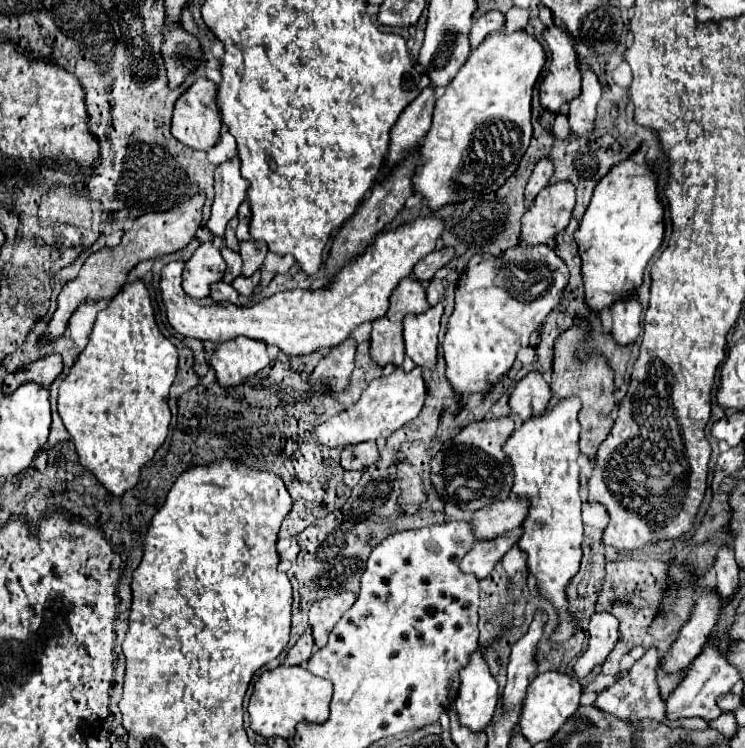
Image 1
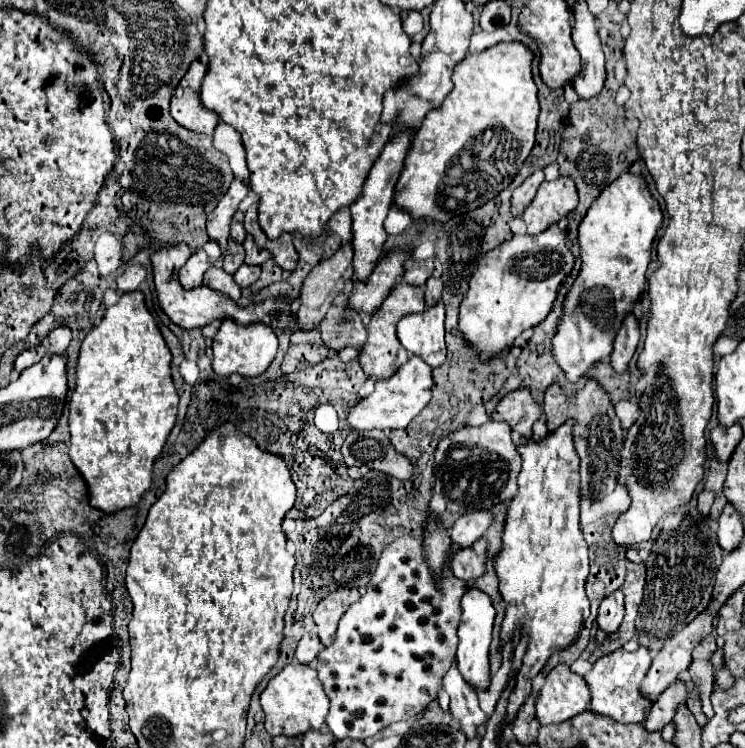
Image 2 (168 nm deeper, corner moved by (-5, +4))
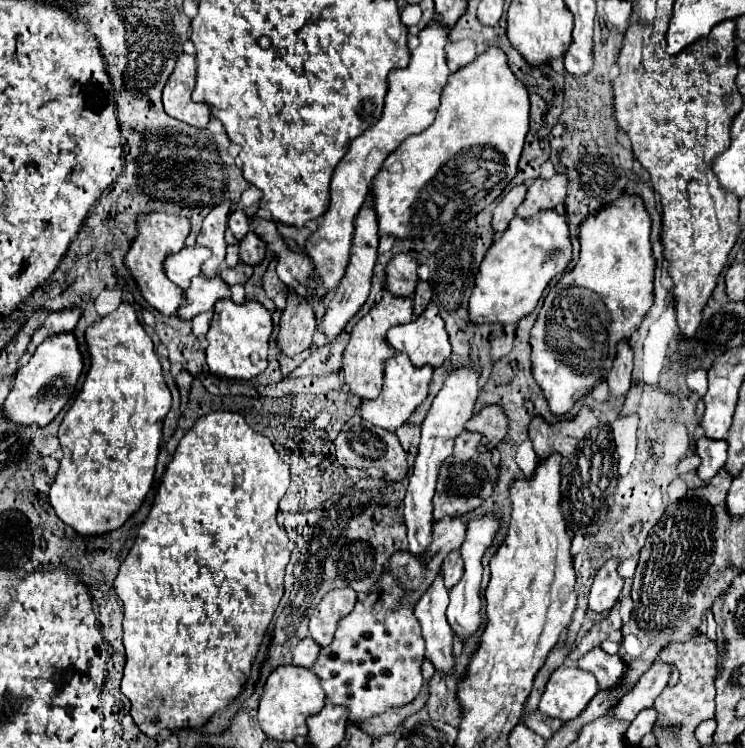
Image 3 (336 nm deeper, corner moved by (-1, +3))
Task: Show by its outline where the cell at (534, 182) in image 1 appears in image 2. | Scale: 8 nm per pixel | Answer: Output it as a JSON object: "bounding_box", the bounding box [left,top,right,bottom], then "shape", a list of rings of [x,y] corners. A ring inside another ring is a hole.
{"bounding_box":[512,170,544,216],"shape":[[[536,170],[532,176],[528,176],[524,180],[524,184],[520,188],[514,190],[514,196],[512,196],[512,214],[514,216],[522,216],[524,210],[528,208],[528,204],[534,200],[538,188],[540,188],[540,182],[544,182],[544,170]]]}

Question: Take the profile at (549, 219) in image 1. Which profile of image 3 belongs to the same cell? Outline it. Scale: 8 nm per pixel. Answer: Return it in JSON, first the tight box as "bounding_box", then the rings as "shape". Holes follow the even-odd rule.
{"bounding_box":[516,173,566,217],"shape":[[[556,173],[550,179],[538,177],[530,183],[526,199],[516,209],[516,215],[520,217],[532,217],[542,209],[554,209],[558,203],[566,199],[566,177]]]}

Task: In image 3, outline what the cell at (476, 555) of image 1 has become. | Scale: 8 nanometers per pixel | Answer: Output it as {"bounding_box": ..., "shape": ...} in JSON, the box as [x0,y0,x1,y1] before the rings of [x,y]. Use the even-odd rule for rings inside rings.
{"bounding_box":[440,551,464,589],"shape":[[[460,551],[448,553],[448,557],[444,559],[442,569],[440,569],[440,575],[444,577],[446,589],[452,589],[460,581],[462,573],[464,573],[464,563],[462,563],[462,557],[460,557]]]}

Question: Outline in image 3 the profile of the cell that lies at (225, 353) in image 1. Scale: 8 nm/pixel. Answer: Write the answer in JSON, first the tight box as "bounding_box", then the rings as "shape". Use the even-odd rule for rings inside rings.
{"bounding_box":[206,299,272,379],"shape":[[[220,299],[214,305],[210,331],[206,333],[208,349],[206,363],[214,375],[228,379],[252,379],[266,369],[268,341],[272,333],[270,311],[258,301],[234,303],[232,299]]]}

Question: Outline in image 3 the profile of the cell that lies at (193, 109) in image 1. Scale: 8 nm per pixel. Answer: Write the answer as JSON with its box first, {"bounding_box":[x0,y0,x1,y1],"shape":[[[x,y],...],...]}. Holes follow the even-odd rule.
{"bounding_box":[162,53,210,129],"shape":[[[180,53],[174,71],[164,87],[162,103],[164,103],[164,111],[170,117],[184,121],[192,127],[204,129],[210,121],[210,109],[208,105],[194,103],[190,99],[194,83],[196,83],[196,59],[194,55]]]}

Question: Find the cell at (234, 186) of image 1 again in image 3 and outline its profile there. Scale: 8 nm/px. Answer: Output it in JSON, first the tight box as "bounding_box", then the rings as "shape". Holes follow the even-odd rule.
{"bounding_box":[196,201,230,277],"shape":[[[224,201],[206,215],[206,219],[202,223],[202,229],[198,233],[196,243],[204,245],[204,247],[208,247],[212,251],[212,257],[202,265],[204,277],[218,275],[218,271],[220,271],[220,267],[224,263],[224,257],[226,257],[224,231],[226,231],[228,215],[230,215],[230,203]]]}

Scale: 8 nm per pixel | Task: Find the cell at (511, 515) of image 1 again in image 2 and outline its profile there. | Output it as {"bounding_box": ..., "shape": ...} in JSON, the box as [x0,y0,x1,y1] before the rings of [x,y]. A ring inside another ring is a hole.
{"bounding_box":[450,510,496,548],"shape":[[[476,510],[476,512],[460,516],[450,530],[452,542],[458,548],[470,546],[472,542],[476,542],[478,538],[482,538],[486,534],[486,530],[494,524],[494,520],[496,518],[494,518],[492,510]]]}

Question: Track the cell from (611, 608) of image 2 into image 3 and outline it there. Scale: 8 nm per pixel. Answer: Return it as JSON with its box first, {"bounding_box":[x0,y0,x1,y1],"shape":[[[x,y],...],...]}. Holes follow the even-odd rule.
{"bounding_box":[590,559,624,613],"shape":[[[608,559],[594,575],[590,587],[590,609],[596,613],[606,613],[614,607],[620,597],[624,579],[618,575],[618,559]]]}

